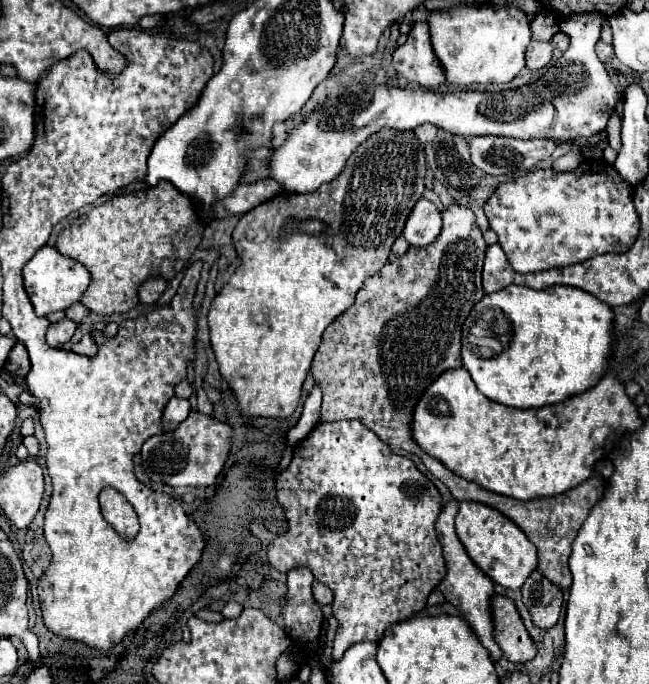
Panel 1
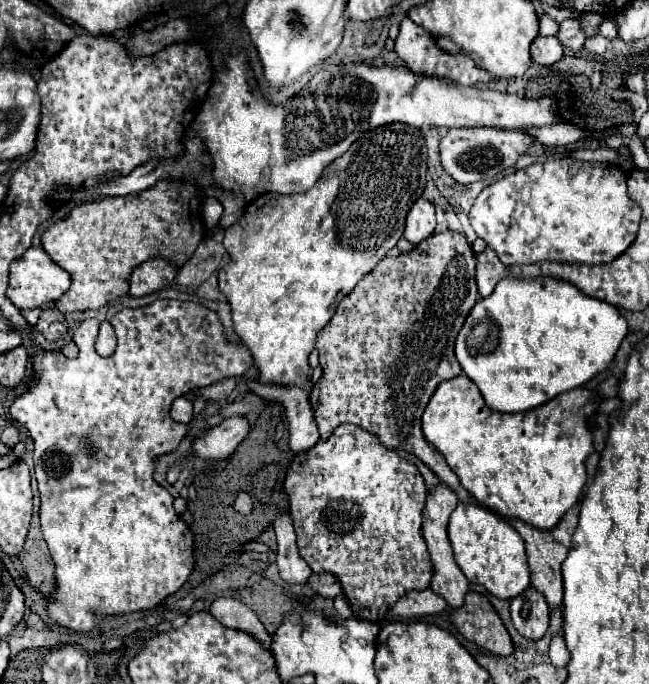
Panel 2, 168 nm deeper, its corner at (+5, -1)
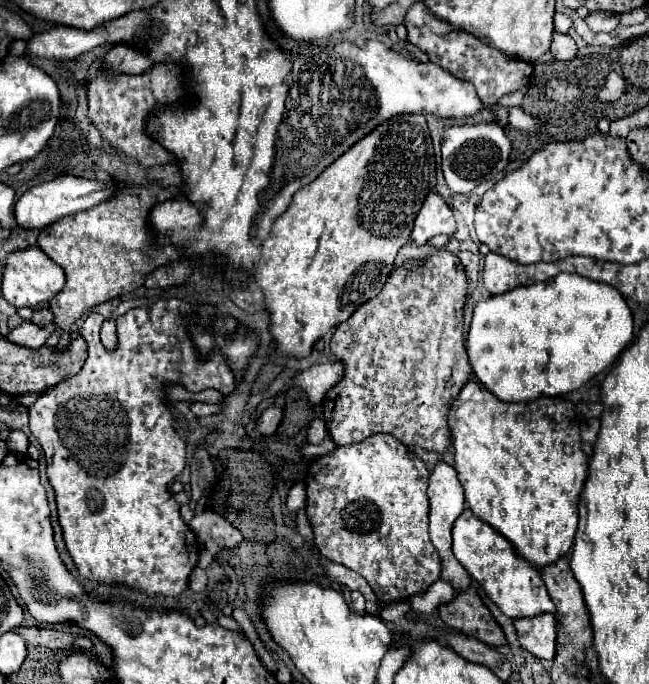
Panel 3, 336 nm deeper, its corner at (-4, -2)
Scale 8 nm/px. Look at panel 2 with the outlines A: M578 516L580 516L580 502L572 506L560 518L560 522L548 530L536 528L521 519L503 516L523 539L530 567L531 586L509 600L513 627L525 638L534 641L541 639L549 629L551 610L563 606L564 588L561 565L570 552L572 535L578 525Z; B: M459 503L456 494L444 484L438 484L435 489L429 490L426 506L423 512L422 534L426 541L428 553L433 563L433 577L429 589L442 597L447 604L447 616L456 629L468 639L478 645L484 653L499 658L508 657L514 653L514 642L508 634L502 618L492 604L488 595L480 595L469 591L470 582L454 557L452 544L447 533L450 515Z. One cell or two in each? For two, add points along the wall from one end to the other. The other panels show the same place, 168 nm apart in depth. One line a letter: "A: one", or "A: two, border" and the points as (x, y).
A: two, border (531, 586), (543, 594), (551, 609)
B: two, border (469, 591), (458, 607), (448, 610)

